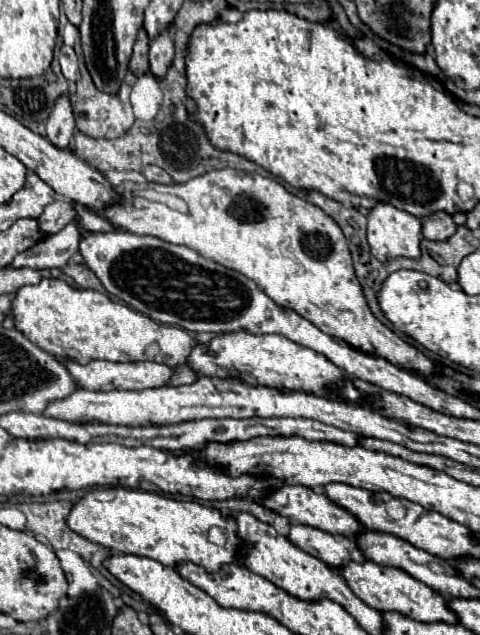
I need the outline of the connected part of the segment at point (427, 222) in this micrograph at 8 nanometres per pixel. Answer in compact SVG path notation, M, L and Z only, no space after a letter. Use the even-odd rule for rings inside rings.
M442 210L422 218L422 234L428 240L442 242L442 240L448 240L454 232L456 232L456 224L454 224L452 216Z

